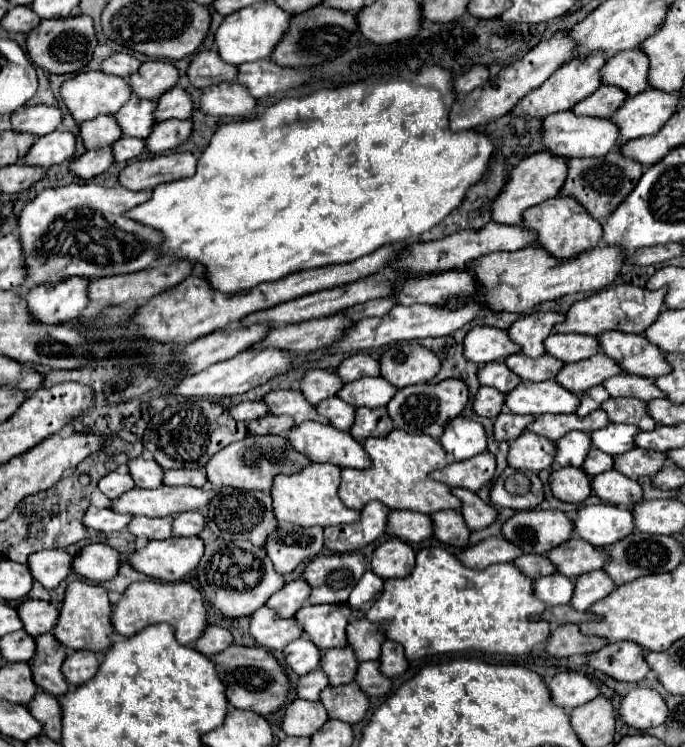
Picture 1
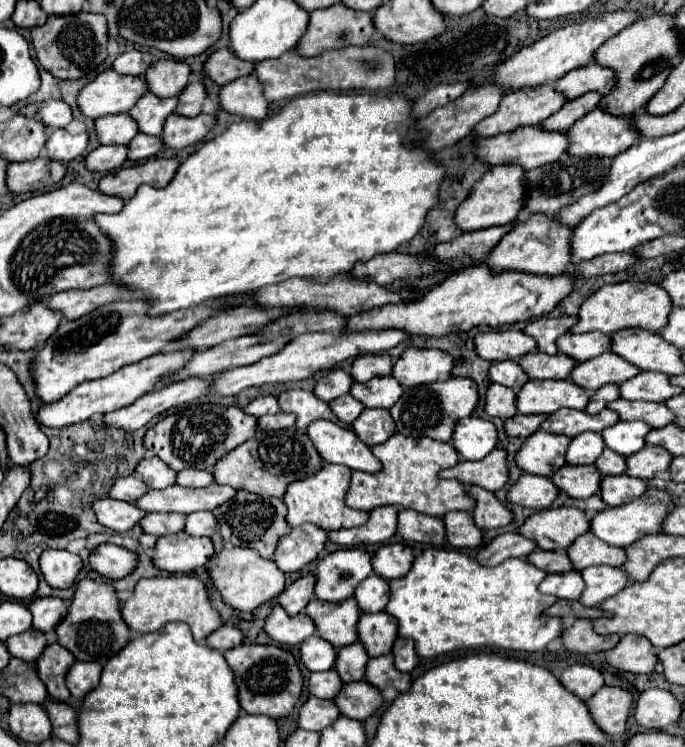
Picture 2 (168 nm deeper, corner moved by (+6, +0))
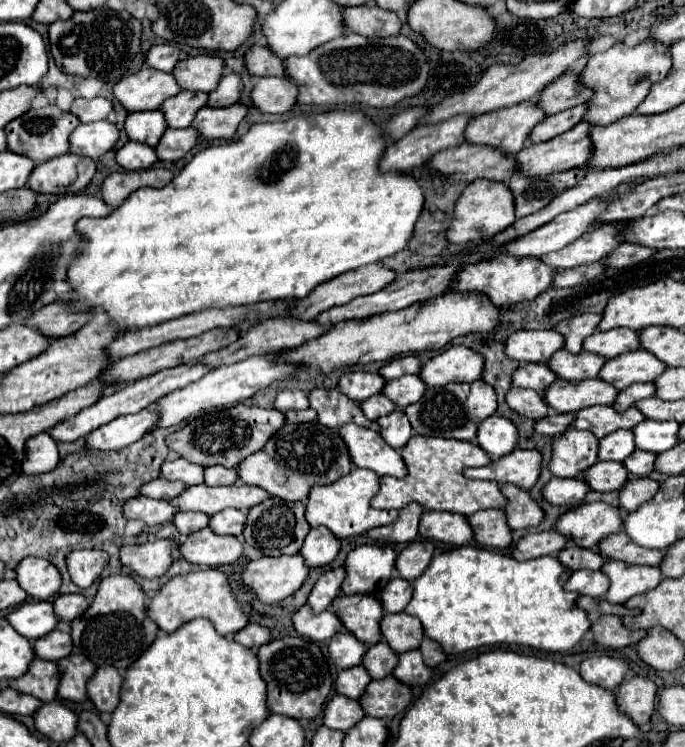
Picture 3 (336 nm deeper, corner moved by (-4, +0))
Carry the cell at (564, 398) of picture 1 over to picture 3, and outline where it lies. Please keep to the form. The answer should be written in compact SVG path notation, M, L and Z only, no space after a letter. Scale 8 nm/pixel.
M558 379L546 389L544 401L558 413L576 413L592 405L612 405L618 397L618 389L602 379L564 381Z

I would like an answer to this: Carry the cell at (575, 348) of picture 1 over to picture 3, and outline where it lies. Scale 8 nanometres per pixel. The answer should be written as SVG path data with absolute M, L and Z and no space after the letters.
M612 329L612 331L594 331L586 341L584 349L606 359L618 357L622 353L640 349L640 333L634 329Z

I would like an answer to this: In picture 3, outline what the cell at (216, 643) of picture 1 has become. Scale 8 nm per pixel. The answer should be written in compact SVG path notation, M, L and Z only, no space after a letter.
M250 623L250 625L246 625L242 631L238 631L236 635L234 635L234 641L238 641L240 645L246 645L246 647L262 647L264 643L268 643L270 641L270 631L266 629L266 627L262 627L262 625L256 625L256 623Z

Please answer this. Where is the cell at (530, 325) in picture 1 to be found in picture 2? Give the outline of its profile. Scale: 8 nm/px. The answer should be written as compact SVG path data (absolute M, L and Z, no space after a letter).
M540 317L532 323L528 323L524 327L526 335L534 337L536 343L538 343L538 351L546 353L546 355L556 355L558 349L556 349L556 339L560 335L564 335L574 323L578 321L578 317Z

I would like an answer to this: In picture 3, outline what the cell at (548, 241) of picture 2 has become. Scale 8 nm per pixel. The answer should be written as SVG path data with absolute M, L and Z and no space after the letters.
M498 255L496 259L484 259L478 263L468 263L462 273L456 273L454 283L448 287L448 291L478 291L488 295L488 299L496 307L510 307L522 301L532 301L536 295L546 291L552 283L554 271L550 271L548 265L544 265L536 257L510 257L510 255Z

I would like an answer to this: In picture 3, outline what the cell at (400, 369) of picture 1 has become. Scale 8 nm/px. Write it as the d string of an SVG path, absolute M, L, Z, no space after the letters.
M454 345L424 363L420 377L428 387L444 387L448 383L472 383L482 377L484 357L480 353Z

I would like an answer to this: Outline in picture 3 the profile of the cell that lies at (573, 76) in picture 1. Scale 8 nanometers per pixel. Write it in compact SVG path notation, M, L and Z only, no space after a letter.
M520 103L520 105L514 105L514 107L508 107L508 109L498 109L498 111L492 111L492 113L486 113L486 115L480 115L480 117L474 117L466 131L464 131L464 141L466 143L472 143L472 145L488 145L492 149L498 149L498 151L504 151L504 155L512 157L512 153L516 155L528 141L528 135L532 131L534 125L538 125L546 115L540 113L540 109L534 105L534 103Z

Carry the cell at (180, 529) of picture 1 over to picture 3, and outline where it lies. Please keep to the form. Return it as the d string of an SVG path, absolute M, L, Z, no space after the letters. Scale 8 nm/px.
M224 509L210 517L210 529L218 535L240 535L244 531L246 513L240 509Z

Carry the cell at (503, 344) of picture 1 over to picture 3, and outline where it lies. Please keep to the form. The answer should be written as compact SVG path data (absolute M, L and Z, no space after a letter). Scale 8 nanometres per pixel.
M516 331L506 341L506 355L526 363L546 363L552 353L564 347L564 337L550 331Z

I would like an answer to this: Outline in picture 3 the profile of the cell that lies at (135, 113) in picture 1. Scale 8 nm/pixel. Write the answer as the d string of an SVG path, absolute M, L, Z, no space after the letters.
M184 91L164 101L162 113L166 115L168 127L174 127L174 129L190 127L196 117L196 111L202 109L206 101L208 101L208 93L194 93L194 91Z

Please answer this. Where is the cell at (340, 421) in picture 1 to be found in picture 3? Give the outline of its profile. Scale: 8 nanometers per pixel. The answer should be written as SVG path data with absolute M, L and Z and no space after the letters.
M378 393L376 397L370 397L368 401L362 401L360 407L362 407L364 415L368 419L374 419L374 421L396 411L396 405L392 405L392 401L388 401L388 397L382 397L382 393Z

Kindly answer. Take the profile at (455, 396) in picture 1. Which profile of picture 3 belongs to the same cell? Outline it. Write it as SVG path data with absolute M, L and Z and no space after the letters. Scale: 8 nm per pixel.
M484 381L474 383L450 383L444 387L430 387L418 403L412 403L404 409L410 419L410 425L418 435L430 437L448 437L476 441L476 429L480 421L496 413L496 393Z

